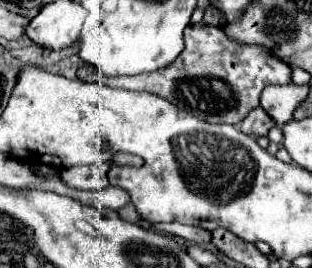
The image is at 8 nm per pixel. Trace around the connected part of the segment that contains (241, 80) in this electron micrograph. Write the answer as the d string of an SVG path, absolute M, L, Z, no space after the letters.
M196 23L186 27L186 47L170 67L162 71L152 71L150 75L136 77L104 77L94 71L94 67L86 67L86 63L78 69L78 77L82 81L100 81L110 87L122 87L132 91L148 91L160 95L174 103L176 107L204 119L208 123L240 123L250 109L260 105L260 93L268 85L284 85L290 81L292 69L272 57L266 47L258 45L240 45L230 41L220 27Z

